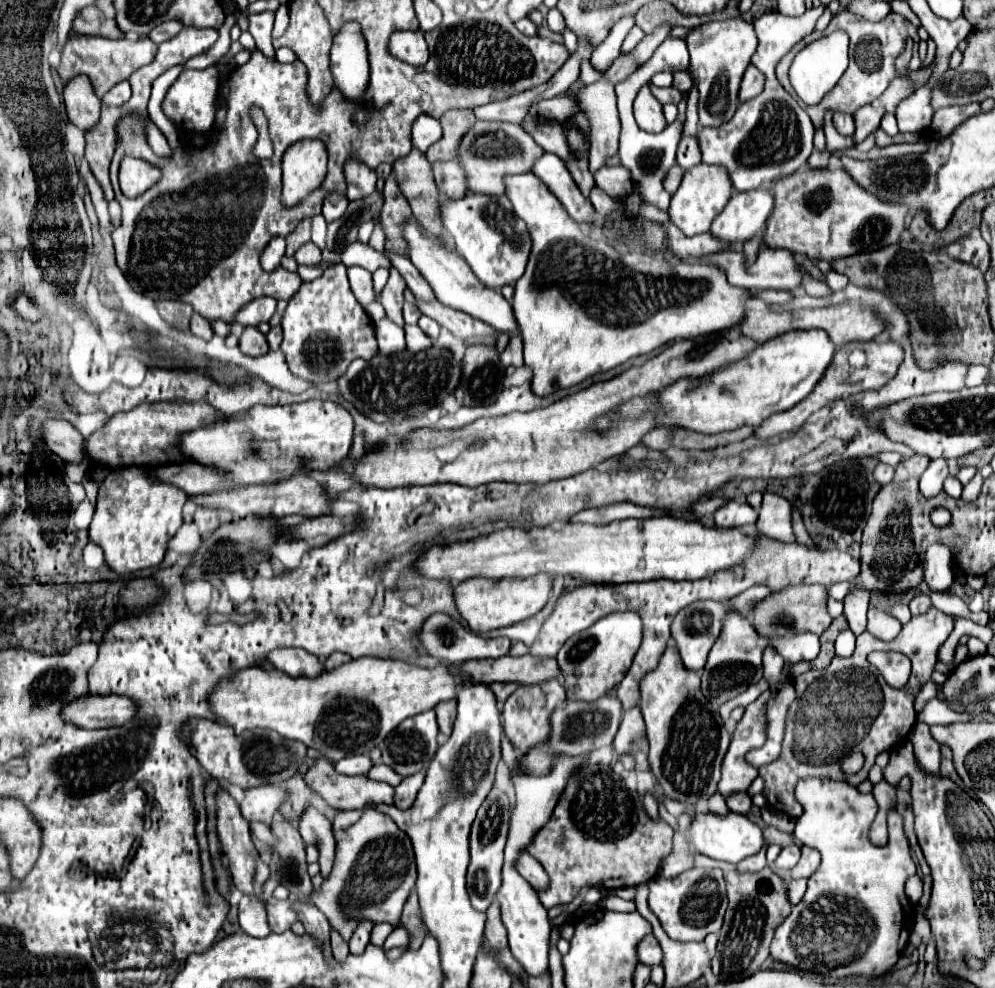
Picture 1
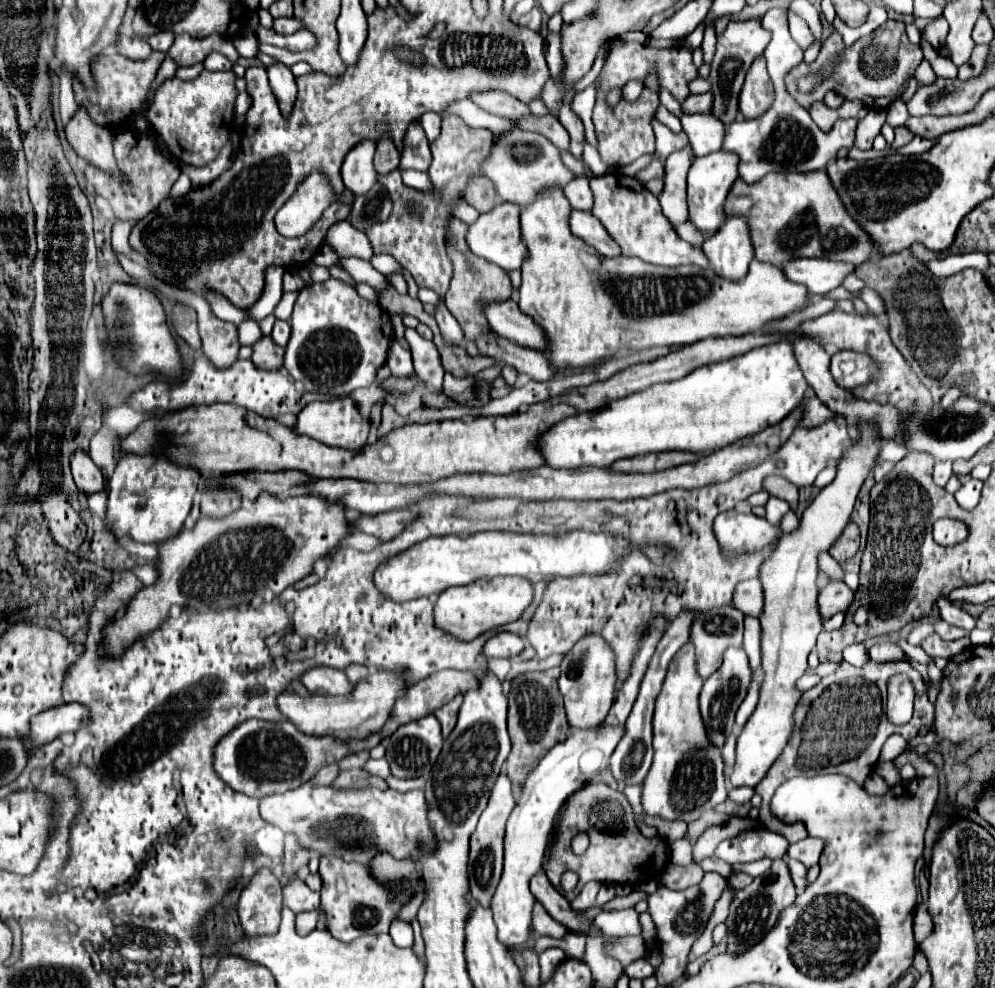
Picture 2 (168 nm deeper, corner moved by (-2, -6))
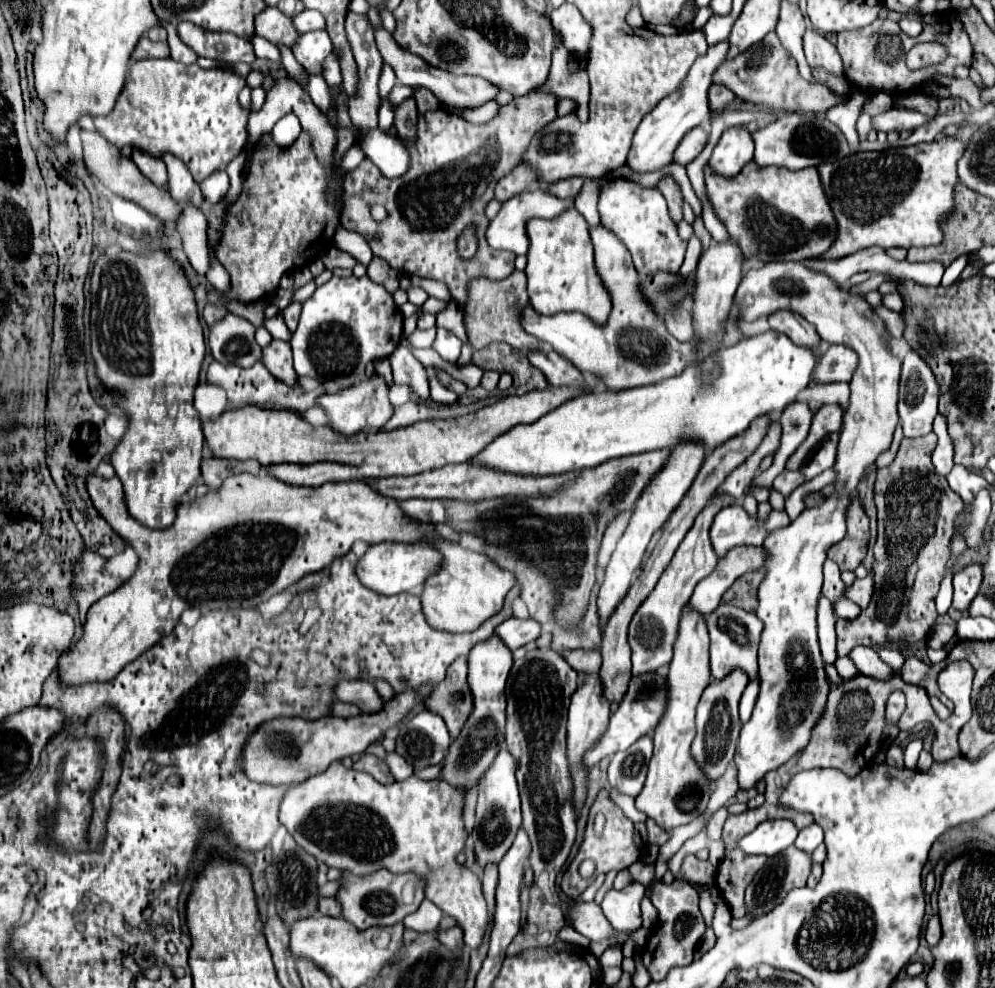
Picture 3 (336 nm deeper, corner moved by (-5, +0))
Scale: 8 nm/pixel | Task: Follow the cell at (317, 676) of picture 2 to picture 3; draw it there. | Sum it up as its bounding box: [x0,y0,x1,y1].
[337,681,383,713]

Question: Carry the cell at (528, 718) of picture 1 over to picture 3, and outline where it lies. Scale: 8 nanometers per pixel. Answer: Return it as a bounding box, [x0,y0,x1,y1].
[505,649,577,955]

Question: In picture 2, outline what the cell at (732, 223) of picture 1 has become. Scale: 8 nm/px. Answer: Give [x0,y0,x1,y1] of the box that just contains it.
[702,215,754,279]

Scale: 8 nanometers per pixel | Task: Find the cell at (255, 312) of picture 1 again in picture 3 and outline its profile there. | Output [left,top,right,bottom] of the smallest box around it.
[177,203,209,273]

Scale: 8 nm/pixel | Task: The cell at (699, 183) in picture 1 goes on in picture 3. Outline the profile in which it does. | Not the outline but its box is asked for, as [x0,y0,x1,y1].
[709,125,753,177]

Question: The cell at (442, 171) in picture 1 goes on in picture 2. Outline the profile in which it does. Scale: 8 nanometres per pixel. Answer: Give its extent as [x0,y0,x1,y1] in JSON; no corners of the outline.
[464,177,494,211]

